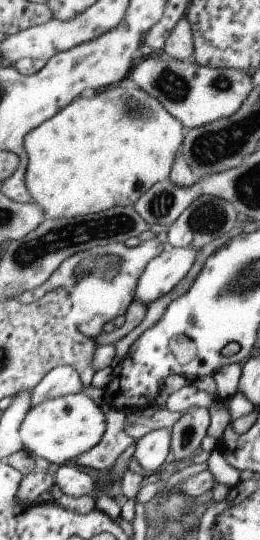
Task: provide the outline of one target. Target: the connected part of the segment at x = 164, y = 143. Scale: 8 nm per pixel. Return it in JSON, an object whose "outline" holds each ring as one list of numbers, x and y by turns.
{"outline":[[126,81,119,84,113,84,107,88,96,91,95,95,90,98,75,98,71,103,68,103,64,109,58,111,51,119,44,121,38,125,36,129,32,129,24,135,24,153,26,153,26,168,24,173,24,187,30,195,34,205,40,207,45,220,70,219,78,216,86,216,88,214,96,214,103,210,111,209,115,206,133,206,134,203,143,195,154,183,163,181,169,178,169,172,174,161,175,154,179,150,180,143,183,141,185,131,172,117,166,113,166,109,161,107,160,103,141,91,136,86,127,83]]}

